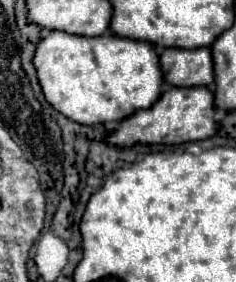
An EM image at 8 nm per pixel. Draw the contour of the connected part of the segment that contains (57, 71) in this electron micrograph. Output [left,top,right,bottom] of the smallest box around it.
[33,31,165,125]

